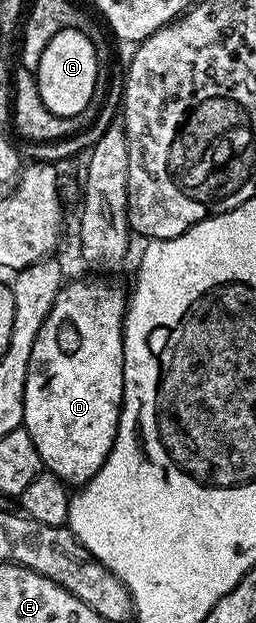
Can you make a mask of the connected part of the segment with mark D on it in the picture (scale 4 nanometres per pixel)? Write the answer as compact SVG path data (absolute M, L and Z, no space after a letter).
M73 281L66 284L59 291L43 327L39 327L39 335L35 339L35 347L31 347L31 363L25 384L25 398L23 399L24 429L35 442L35 451L39 451L41 464L48 472L60 477L69 487L80 487L94 477L103 467L107 455L113 450L113 440L117 434L117 424L121 418L121 402L125 400L125 380L123 379L123 339L125 338L125 310L127 308L126 294L104 285L101 281Z

